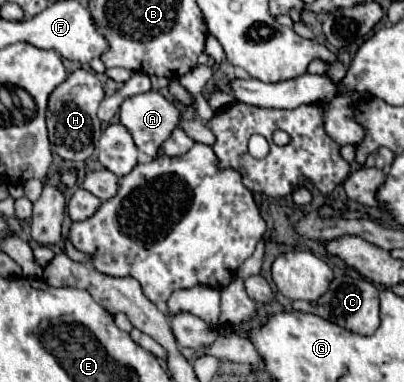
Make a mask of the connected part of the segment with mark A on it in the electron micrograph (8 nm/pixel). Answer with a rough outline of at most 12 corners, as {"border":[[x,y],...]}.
{"border":[[158,92],[130,96],[120,122],[148,158],[180,122]]}

